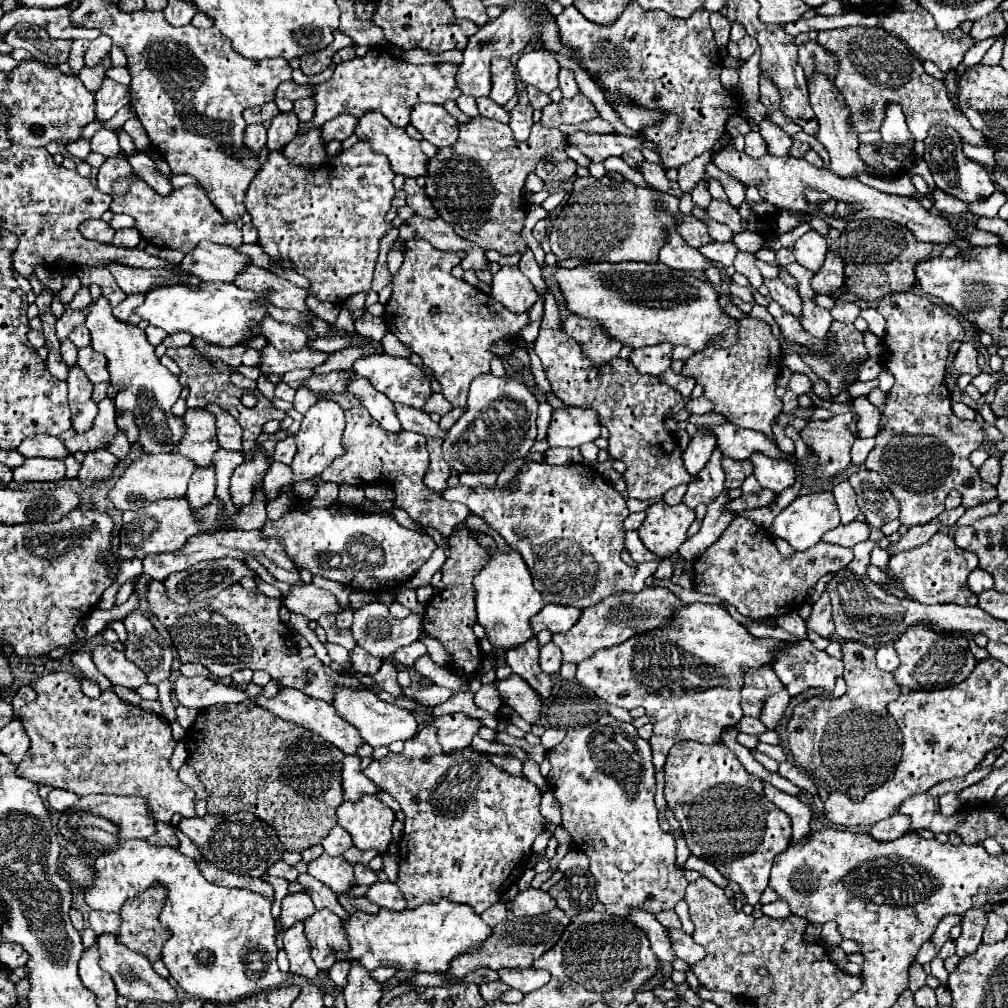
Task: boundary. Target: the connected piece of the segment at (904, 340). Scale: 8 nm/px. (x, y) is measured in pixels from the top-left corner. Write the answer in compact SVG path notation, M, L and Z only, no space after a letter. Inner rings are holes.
M913 292L889 294L879 300L877 310L887 320L887 332L883 338L883 344L887 348L885 368L895 376L895 386L887 394L887 402L885 402L885 416L889 418L887 428L877 434L875 438L877 444L869 452L865 466L869 470L879 472L885 486L889 486L893 496L899 500L899 506L901 506L899 520L905 526L921 526L925 522L931 522L937 514L943 512L945 496L951 490L961 492L963 504L967 508L993 500L997 496L995 486L983 482L979 476L979 470L969 462L969 454L977 450L983 442L983 430L977 422L961 420L953 414L951 394L945 386L945 360L949 354L949 344L955 340L963 342L971 326L967 326L967 322L959 320L957 316L953 316L953 312L935 304L927 296L919 296Z

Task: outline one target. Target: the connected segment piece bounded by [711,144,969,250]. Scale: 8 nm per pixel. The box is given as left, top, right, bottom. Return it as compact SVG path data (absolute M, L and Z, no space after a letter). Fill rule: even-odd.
M731 144L719 148L711 160L719 170L727 172L735 180L739 180L743 186L757 186L759 194L765 202L771 202L773 206L781 210L793 210L793 212L807 212L811 216L817 216L825 220L831 228L843 230L843 224L851 220L865 220L865 218L887 218L891 222L897 222L901 226L907 226L917 240L931 242L931 244L957 244L961 250L969 248L969 244L955 234L955 230L949 226L949 222L941 216L929 214L919 200L907 198L907 196L891 196L883 194L875 188L869 188L861 184L859 180L851 178L839 178L837 174L811 166L805 158L793 158L793 156L773 156L765 154L761 158L749 158L745 152L737 152Z

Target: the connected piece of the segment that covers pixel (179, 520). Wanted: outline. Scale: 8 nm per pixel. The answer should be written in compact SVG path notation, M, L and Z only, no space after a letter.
M185 498L181 500L161 500L153 502L147 508L141 508L137 512L123 512L123 526L119 530L119 556L123 560L139 558L143 560L149 554L163 554L163 552L175 552L179 550L185 540L197 532L215 532L217 518L223 516L223 508L219 500L213 500L207 508L201 510L201 520L193 518L193 512L189 510L189 504Z

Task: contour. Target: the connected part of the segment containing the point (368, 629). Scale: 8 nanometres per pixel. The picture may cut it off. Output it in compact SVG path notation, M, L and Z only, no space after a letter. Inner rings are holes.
M373 602L355 610L351 630L359 646L383 660L419 638L421 620L417 614L395 620L383 602Z

